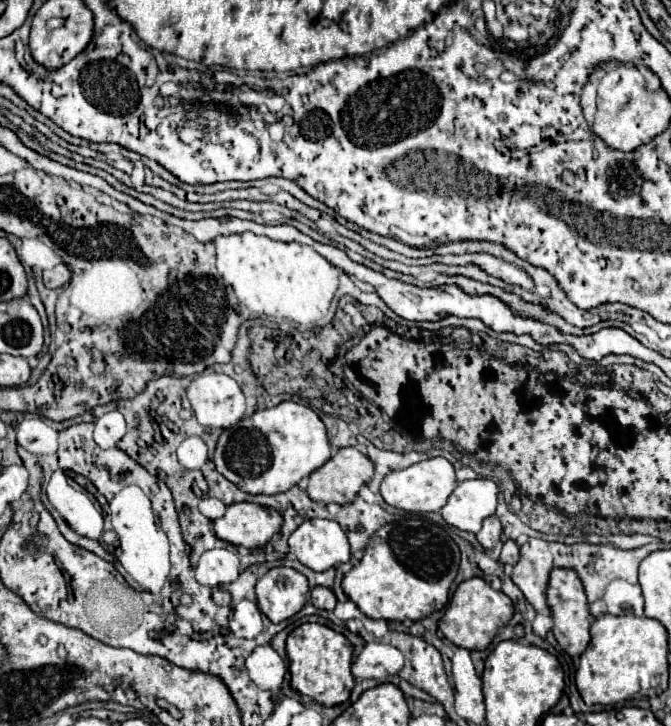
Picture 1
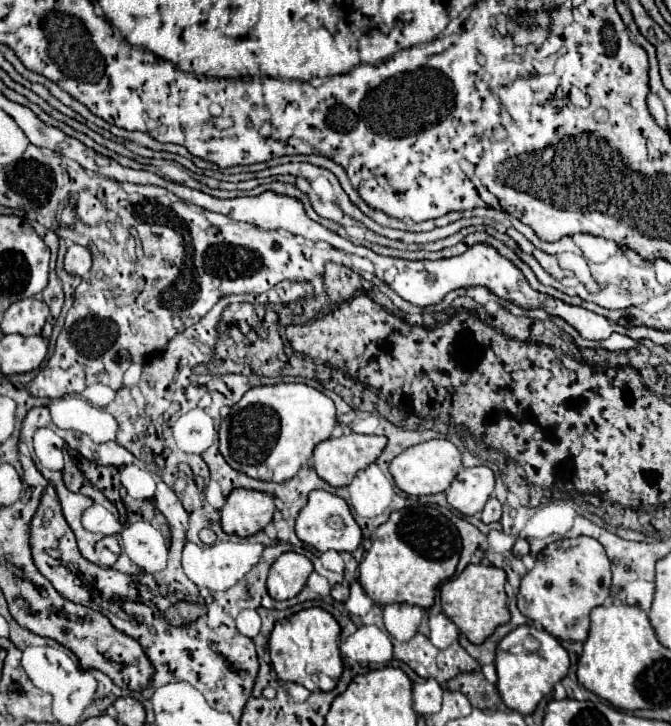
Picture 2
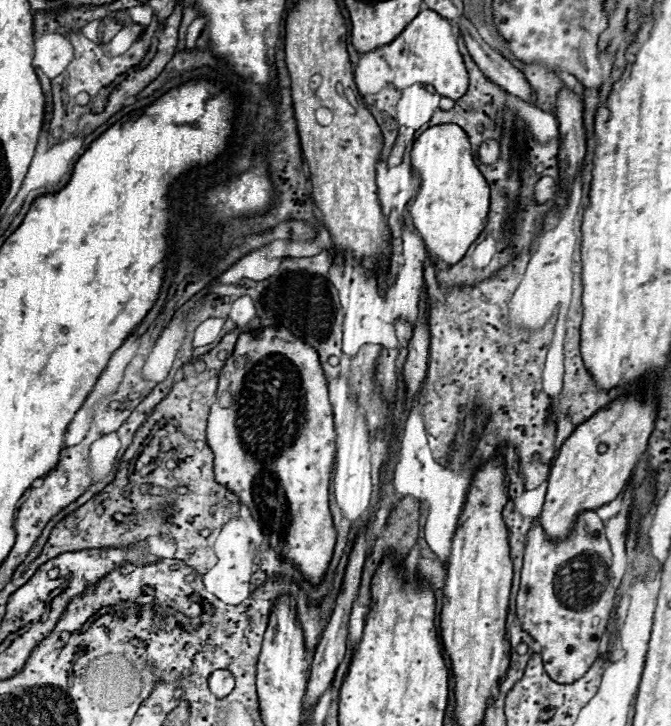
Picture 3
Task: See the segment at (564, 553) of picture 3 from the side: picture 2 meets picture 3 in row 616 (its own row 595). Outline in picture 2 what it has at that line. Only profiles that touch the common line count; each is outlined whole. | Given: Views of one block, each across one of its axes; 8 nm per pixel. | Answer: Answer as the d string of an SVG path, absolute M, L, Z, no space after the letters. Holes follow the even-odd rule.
M588 536L556 540L538 554L534 570L524 576L518 594L518 608L526 618L540 624L558 640L584 642L590 630L590 610L604 604L610 596L610 586L610 560L598 540Z

